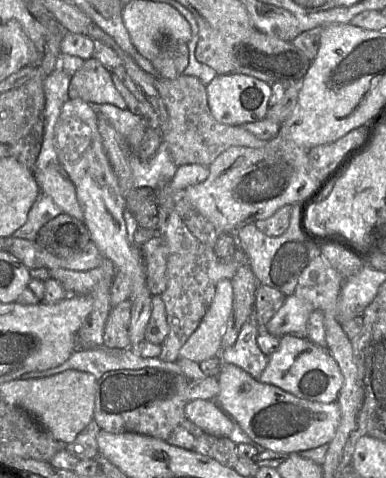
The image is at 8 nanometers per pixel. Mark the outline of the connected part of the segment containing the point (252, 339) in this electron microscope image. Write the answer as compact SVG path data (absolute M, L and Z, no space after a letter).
M249 319L243 324L235 344L220 352L224 363L238 366L257 380L268 363L268 356L257 344L259 332L254 319Z

